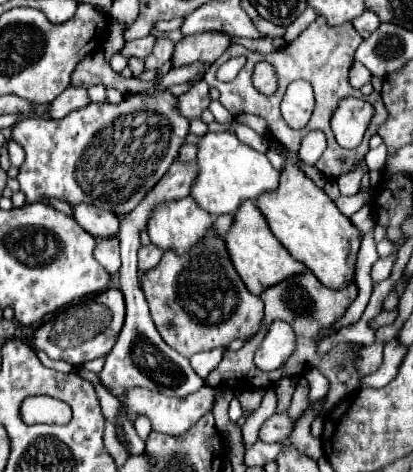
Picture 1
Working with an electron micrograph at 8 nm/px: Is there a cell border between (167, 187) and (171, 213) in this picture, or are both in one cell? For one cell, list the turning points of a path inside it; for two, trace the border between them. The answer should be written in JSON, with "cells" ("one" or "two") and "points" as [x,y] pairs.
{"cells":"two","points":[[147,230],[152,214],[161,205],[182,200],[182,198],[187,198],[187,195],[190,195]]}

